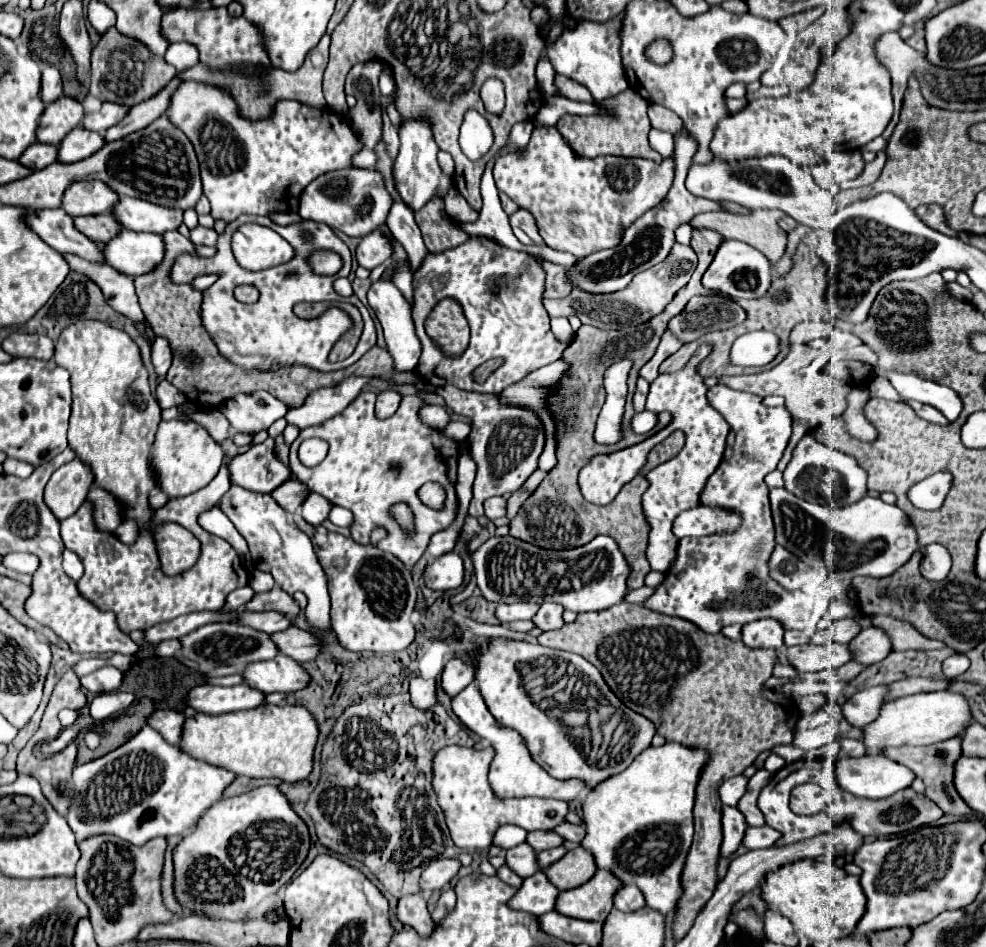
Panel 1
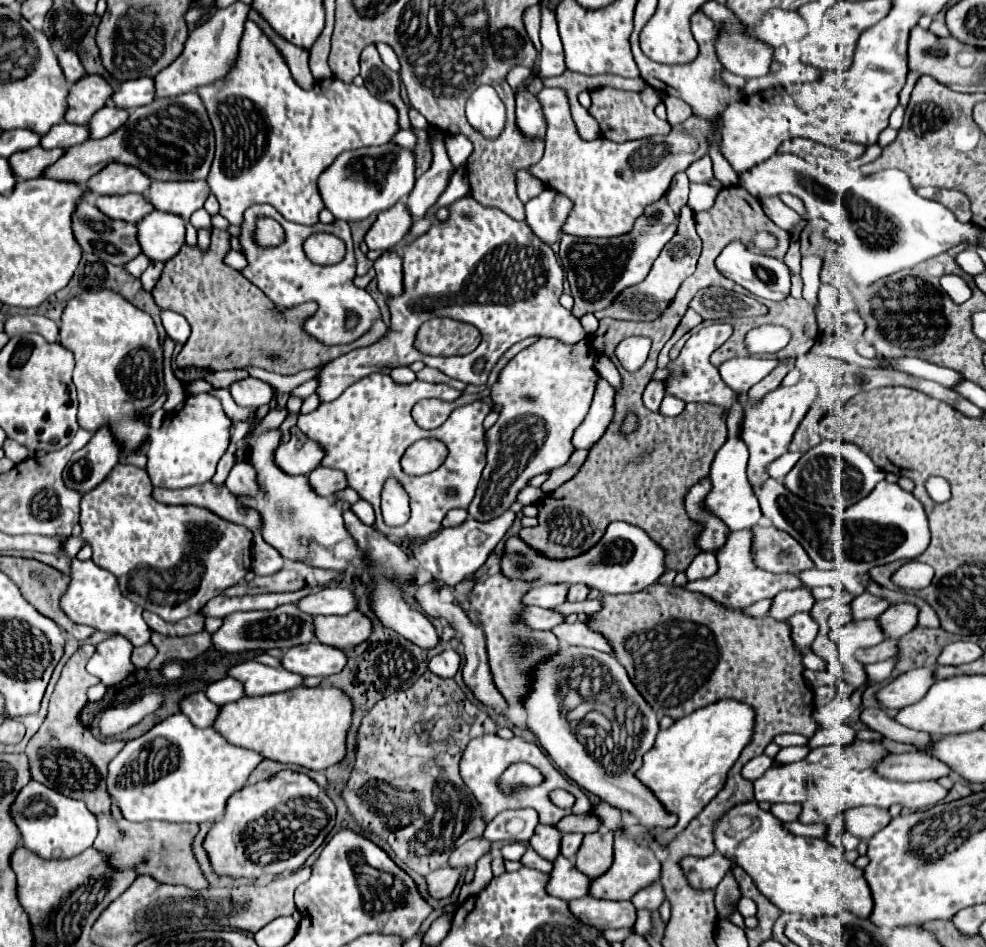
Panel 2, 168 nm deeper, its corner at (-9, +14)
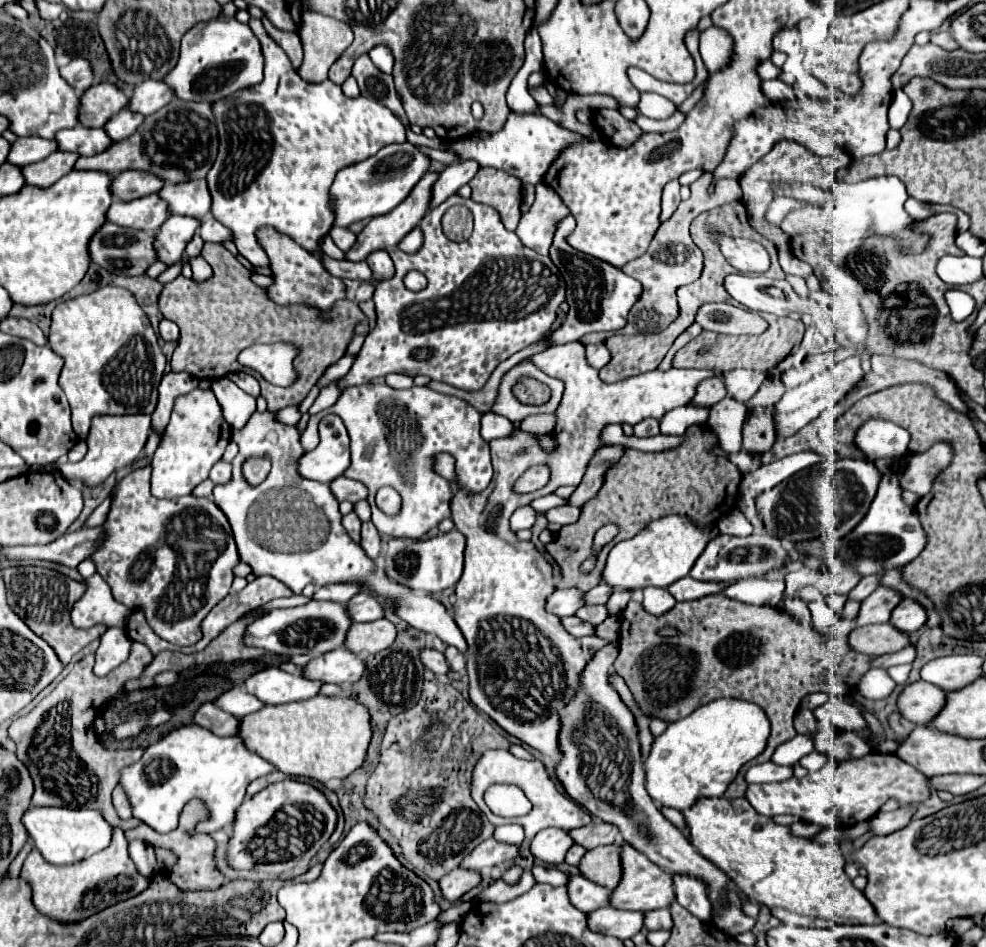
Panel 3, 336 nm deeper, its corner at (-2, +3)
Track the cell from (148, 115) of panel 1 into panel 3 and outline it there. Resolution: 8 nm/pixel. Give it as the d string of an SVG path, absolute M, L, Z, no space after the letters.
M217 17L213 21L197 23L191 27L179 51L179 61L173 71L163 79L183 101L207 101L229 97L239 89L257 85L263 79L263 55L257 37L251 29L239 23L235 17Z

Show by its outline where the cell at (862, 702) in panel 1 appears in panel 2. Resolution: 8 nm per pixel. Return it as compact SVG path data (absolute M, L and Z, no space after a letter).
M916 668L916 670L910 670L906 674L898 676L890 684L886 684L884 688L880 688L878 700L886 708L900 710L900 708L910 706L910 704L918 702L920 698L924 698L934 682L936 682L934 668Z

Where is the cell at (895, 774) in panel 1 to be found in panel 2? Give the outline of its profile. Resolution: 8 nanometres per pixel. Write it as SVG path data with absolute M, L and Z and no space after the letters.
M890 754L884 758L884 762L880 762L880 774L886 778L896 778L900 782L914 782L950 776L952 768L926 754Z

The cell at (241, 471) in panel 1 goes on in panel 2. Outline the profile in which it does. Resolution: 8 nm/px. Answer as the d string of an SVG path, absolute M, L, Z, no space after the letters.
M292 428L290 442L276 450L276 464L282 470L288 470L288 474L310 474L316 466L320 466L322 458L324 448L318 442L308 440L298 428Z

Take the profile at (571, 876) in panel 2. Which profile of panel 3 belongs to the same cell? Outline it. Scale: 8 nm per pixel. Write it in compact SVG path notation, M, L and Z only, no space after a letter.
M569 875L567 893L569 893L569 901L573 903L575 909L589 913L599 907L605 907L611 891L585 879L583 875Z

